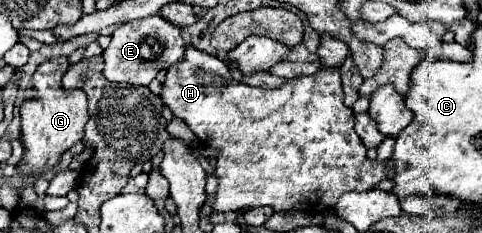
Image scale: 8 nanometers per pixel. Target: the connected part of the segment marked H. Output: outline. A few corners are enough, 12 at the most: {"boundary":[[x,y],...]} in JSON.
{"boundary":[[188,46],[160,98],[220,150],[214,212],[326,212],[394,176],[338,70],[278,90]]}

